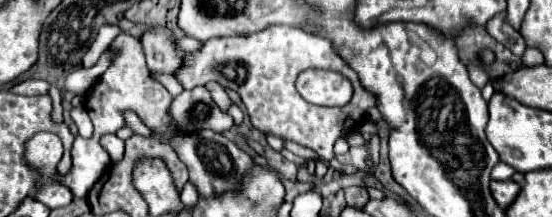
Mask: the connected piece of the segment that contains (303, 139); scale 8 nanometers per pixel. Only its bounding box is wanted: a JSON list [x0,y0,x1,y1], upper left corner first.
[176,26,378,162]

